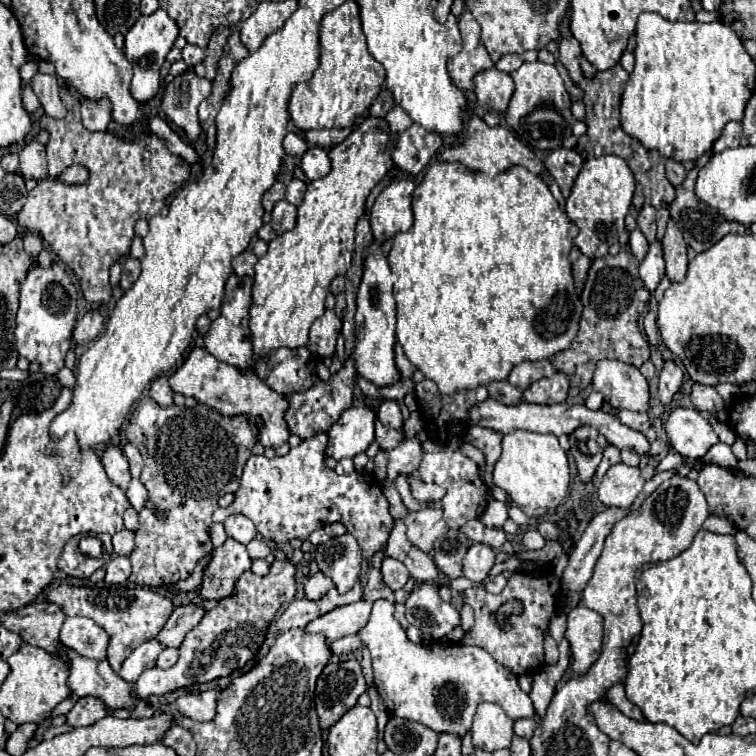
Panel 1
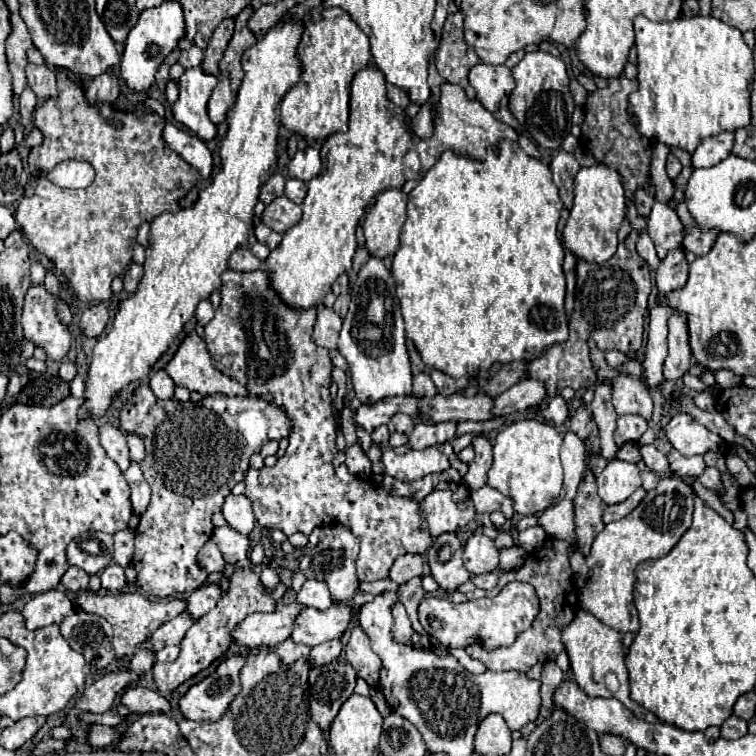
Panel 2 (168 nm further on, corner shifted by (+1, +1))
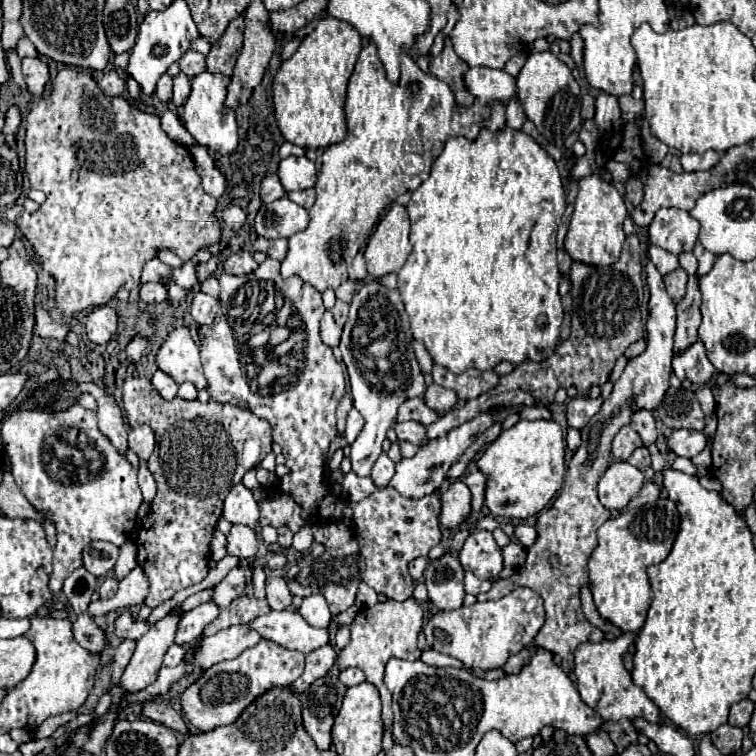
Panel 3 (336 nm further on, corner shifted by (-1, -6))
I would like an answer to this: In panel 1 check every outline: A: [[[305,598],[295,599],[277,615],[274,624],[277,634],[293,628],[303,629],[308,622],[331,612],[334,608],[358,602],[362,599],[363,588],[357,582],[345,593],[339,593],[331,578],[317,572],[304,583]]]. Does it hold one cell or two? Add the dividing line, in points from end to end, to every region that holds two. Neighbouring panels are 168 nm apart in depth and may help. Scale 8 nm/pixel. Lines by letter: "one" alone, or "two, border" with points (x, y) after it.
A: two, border (334, 587), (317, 599), (305, 598)

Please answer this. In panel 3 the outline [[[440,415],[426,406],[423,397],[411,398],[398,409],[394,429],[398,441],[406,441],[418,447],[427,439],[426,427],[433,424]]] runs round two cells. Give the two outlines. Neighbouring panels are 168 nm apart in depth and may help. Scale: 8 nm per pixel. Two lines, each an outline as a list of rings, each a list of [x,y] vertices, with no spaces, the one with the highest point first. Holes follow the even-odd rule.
[[[415,397],[401,404],[400,409],[398,409],[396,422],[413,420],[429,427],[439,418],[440,415],[435,410],[431,410],[431,408],[426,406],[423,397]]]
[[[413,420],[396,422],[394,425],[398,441],[406,441],[418,447],[427,439],[426,426]]]

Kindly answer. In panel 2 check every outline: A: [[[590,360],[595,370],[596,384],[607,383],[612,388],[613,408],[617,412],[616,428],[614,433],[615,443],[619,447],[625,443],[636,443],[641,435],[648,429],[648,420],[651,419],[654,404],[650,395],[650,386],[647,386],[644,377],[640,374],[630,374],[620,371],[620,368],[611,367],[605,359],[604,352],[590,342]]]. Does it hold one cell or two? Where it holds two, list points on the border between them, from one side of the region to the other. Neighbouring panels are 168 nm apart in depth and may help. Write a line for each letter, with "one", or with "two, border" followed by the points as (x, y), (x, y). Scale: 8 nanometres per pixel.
A: two, border (618, 416), (636, 413), (647, 420)

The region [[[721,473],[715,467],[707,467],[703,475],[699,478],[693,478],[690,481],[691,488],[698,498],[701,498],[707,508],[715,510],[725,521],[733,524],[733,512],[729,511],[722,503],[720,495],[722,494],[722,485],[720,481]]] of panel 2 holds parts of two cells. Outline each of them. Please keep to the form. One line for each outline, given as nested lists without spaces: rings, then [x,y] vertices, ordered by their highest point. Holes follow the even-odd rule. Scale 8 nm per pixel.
[[[708,466],[703,475],[699,476],[698,481],[707,489],[712,489],[713,492],[716,492],[716,495],[720,496],[722,494],[720,476],[719,469]]]
[[[693,478],[690,481],[690,484],[692,485],[691,488],[695,492],[696,496],[701,498],[707,508],[715,510],[715,512],[720,514],[725,521],[730,523],[730,525],[733,524],[733,519],[735,519],[733,517],[733,512],[729,511],[729,509],[721,503],[720,496],[716,495],[716,492],[713,492],[712,489],[707,489],[703,486],[703,484],[698,481],[698,478]]]

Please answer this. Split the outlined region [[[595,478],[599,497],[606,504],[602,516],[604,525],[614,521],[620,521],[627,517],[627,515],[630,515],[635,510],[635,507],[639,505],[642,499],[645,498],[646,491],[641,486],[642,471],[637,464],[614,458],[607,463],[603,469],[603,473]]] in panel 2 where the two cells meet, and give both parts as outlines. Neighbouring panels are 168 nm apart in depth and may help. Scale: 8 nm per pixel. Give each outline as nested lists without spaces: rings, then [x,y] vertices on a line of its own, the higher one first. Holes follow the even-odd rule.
[[[616,458],[595,478],[599,497],[606,506],[623,503],[642,485],[642,471],[637,464]]]
[[[639,487],[635,493],[631,494],[623,503],[616,503],[615,505],[605,506],[605,510],[602,516],[604,525],[614,521],[620,521],[621,519],[630,515],[635,510],[635,507],[639,505],[642,499],[645,498],[646,491],[643,487]]]

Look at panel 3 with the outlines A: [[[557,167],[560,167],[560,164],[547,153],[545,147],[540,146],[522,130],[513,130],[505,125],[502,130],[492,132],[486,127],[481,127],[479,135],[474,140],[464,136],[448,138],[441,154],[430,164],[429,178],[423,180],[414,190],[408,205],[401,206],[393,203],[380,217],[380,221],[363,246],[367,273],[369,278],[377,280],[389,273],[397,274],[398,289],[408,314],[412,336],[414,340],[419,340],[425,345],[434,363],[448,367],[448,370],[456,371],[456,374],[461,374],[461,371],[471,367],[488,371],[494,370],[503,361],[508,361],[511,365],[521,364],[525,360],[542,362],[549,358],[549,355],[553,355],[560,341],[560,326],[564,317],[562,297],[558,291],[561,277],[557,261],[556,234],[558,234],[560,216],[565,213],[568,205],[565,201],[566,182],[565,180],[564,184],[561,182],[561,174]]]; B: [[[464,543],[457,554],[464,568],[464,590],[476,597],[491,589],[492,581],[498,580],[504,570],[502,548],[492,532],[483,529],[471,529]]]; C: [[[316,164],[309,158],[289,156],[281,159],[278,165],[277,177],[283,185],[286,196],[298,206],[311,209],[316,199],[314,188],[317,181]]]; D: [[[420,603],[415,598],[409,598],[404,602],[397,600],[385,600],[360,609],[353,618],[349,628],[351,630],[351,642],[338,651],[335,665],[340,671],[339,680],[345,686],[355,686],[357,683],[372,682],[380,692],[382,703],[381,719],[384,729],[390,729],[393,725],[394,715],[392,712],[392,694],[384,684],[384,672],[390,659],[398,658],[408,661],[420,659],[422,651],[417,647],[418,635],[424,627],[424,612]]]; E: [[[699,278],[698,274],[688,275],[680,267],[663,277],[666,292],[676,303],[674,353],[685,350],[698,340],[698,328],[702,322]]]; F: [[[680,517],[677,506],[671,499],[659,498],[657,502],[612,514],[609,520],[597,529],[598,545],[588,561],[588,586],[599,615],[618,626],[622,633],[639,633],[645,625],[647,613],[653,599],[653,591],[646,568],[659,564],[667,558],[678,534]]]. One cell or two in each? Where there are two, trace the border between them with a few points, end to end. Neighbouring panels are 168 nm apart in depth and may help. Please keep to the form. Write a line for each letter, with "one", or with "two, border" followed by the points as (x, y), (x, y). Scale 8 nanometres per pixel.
A: two, border (406, 206), (405, 209), (409, 218), (408, 242), (411, 252), (398, 270), (398, 273)
B: two, border (464, 571), (470, 570), (481, 579), (491, 581)
C: two, border (313, 187), (306, 187), (286, 193)
D: two, border (340, 671), (354, 666), (366, 678)
E: two, border (688, 275), (685, 293), (676, 303)
F: one

